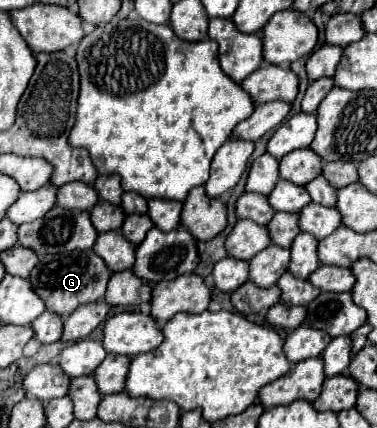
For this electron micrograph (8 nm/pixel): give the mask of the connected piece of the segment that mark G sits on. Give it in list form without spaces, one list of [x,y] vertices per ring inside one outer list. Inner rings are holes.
[[[76,250],[72,254],[48,254],[44,256],[30,274],[32,290],[44,300],[46,310],[52,310],[58,316],[70,316],[80,304],[90,304],[102,300],[106,284],[110,280],[110,270],[104,260],[94,254],[94,250]]]

